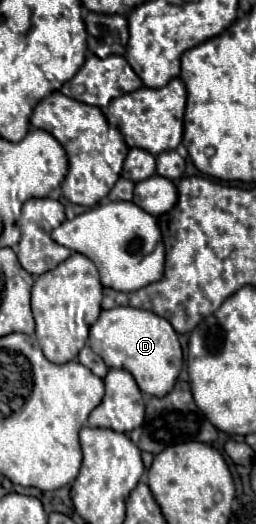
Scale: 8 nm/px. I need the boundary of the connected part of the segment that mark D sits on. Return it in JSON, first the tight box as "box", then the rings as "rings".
{"box":[89,308,183,396],"rings":[[[111,308],[101,310],[101,316],[89,330],[89,342],[93,352],[97,352],[109,368],[121,368],[133,374],[139,390],[149,396],[169,394],[183,366],[181,344],[173,326],[153,312],[139,308]]]}

